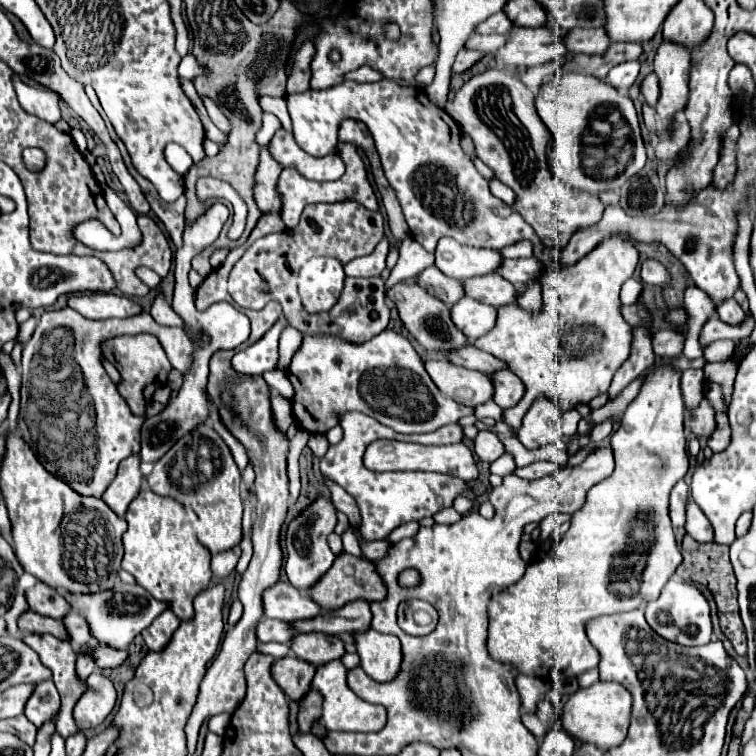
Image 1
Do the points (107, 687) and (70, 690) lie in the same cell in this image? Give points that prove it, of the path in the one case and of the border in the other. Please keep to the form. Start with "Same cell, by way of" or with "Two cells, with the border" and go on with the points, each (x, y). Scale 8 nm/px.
Two cells, with the border (80, 732), (73, 719), (72, 712), (79, 697), (88, 689), (86, 682)

